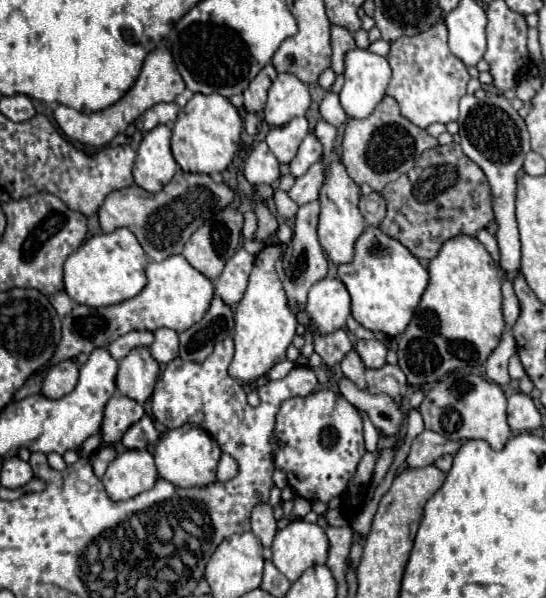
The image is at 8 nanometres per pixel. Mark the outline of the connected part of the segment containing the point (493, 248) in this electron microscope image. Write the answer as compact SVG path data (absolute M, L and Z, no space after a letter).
M483 230L483 232L479 232L477 234L477 238L479 238L479 242L489 250L489 254L491 254L491 258L495 260L495 264L497 264L497 268L501 270L501 266L499 266L499 246L497 246L497 238L491 234L491 232L487 232L487 230Z

